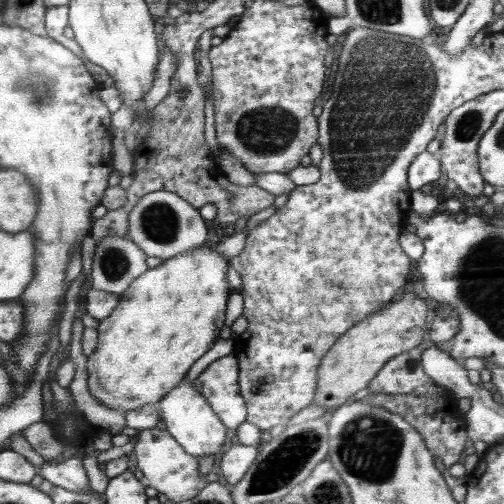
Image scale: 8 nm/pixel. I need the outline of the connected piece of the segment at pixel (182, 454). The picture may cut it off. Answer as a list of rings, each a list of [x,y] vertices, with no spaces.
[[[157,427],[142,429],[137,436],[133,453],[138,473],[144,478],[143,482],[156,488],[172,503],[194,498],[206,488],[206,482],[200,478],[198,460],[194,455],[188,454],[169,431]]]

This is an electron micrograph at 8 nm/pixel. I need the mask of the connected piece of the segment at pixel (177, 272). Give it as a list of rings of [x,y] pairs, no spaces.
[[[204,242],[170,260],[163,260],[156,268],[140,274],[122,294],[119,294],[114,312],[99,321],[99,342],[86,360],[86,382],[88,392],[104,408],[120,410],[126,414],[130,410],[163,400],[188,374],[190,366],[214,346],[220,336],[220,330],[224,328],[226,304],[228,296],[233,292],[226,277],[231,261],[217,251],[215,246],[214,243],[208,246]]]

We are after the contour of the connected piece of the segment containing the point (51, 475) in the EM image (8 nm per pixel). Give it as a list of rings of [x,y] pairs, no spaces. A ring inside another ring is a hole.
[[[64,457],[61,460],[45,460],[38,468],[38,476],[52,482],[56,486],[76,493],[94,491],[88,481],[88,476],[82,460],[78,457]]]

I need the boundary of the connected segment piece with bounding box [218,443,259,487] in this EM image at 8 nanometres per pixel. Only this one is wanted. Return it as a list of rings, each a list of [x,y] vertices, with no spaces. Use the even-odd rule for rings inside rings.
[[[240,443],[232,445],[222,455],[218,470],[222,472],[222,476],[226,478],[229,486],[232,487],[238,481],[243,480],[252,464],[257,460],[256,452],[259,452],[259,450],[256,450],[254,446],[246,446]]]

